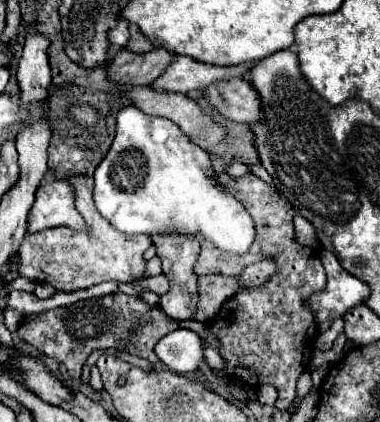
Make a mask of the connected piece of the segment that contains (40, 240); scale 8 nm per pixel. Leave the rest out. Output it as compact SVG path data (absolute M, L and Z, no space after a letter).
M76 175L68 179L74 185L76 209L88 223L88 231L72 231L68 227L56 227L48 231L38 231L34 235L24 237L24 245L20 245L20 263L18 271L24 277L32 277L38 281L50 283L56 291L72 293L80 289L88 289L92 285L104 281L130 283L138 281L146 273L144 251L152 243L148 235L128 237L116 231L96 209L94 205L94 179L86 175Z

